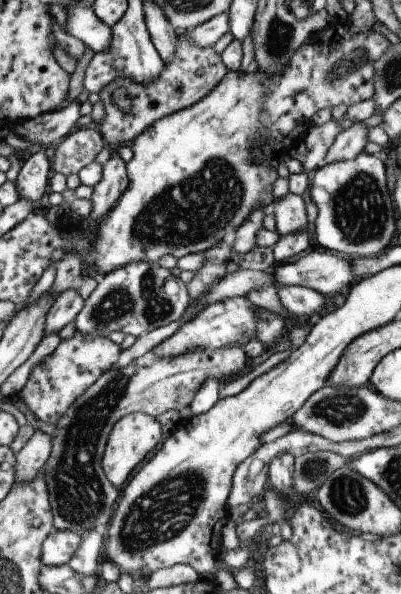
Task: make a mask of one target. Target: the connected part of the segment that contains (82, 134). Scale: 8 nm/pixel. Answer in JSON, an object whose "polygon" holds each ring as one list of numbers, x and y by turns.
{"polygon":[[95,125,82,127,60,141,52,168,68,177,91,164,98,153,106,148,105,139]]}

